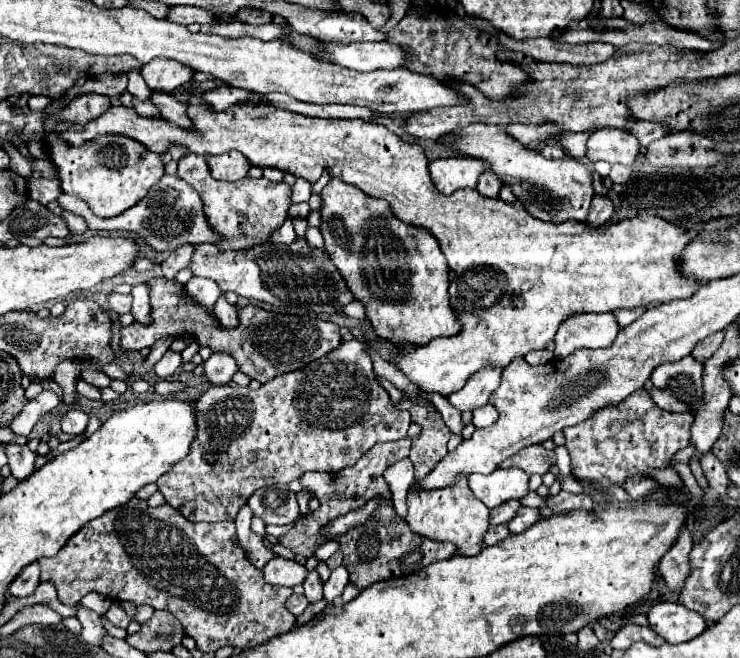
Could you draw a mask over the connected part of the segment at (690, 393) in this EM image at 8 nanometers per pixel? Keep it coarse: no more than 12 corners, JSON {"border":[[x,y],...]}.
{"border":[[693,357],[657,367],[655,387],[689,411],[703,405],[703,365]]}

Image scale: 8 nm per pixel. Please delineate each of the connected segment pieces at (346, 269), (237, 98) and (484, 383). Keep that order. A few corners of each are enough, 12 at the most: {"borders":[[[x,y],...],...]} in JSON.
{"borders":[[[331,179],[329,257],[377,337],[461,331],[431,233]],[[219,87],[201,95],[213,109],[251,99],[251,91]],[[501,367],[479,369],[449,397],[459,411],[473,411],[499,387]]]}

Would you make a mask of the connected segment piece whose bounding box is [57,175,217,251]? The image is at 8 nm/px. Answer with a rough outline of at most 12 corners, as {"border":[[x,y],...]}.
{"border":[[177,175],[131,211],[99,219],[57,199],[95,231],[127,231],[153,251],[215,244],[199,193]]}

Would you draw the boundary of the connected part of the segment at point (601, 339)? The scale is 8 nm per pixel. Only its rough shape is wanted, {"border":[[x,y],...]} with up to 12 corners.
{"border":[[577,313],[555,333],[555,357],[609,347],[613,313]]}

